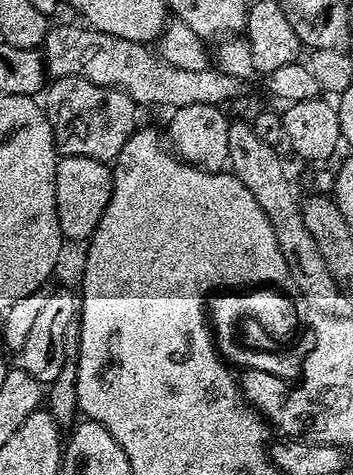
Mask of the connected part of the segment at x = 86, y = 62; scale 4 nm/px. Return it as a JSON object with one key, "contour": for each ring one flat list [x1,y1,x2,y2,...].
{"contour":[[83,23,60,24,49,27,42,45,44,67,52,78,81,76,104,88,117,88,137,106,161,104,167,110,195,104,227,105,237,96,245,95,245,81,222,73,215,66,178,68,152,52,147,43,118,38,114,34,99,32]]}

